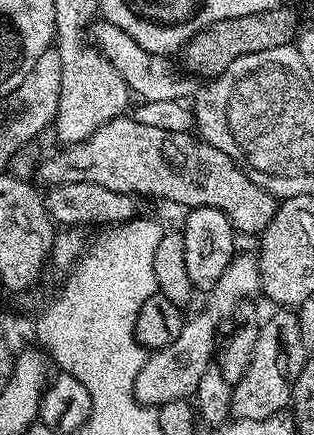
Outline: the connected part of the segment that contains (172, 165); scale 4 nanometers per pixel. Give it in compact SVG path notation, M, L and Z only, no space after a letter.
M130 115L118 116L110 119L106 124L98 127L84 141L65 144L57 153L49 152L38 165L38 177L45 181L45 186L61 185L62 183L98 183L110 191L131 193L144 197L161 197L164 201L173 201L176 205L184 205L188 209L198 207L214 207L230 219L232 228L237 234L253 233L259 235L274 219L277 198L270 191L258 187L241 169L230 159L230 155L222 155L218 147L206 143L199 136L192 133L178 131L161 131L155 127L145 127Z

